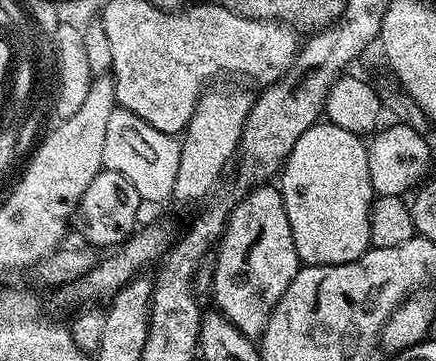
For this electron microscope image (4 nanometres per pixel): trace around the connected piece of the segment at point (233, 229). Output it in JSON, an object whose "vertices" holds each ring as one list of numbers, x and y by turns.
{"vertices":[[265,184,250,190,234,212,230,212,230,220,220,237,218,249,215,251,217,270,214,272,210,295,216,301,215,309,234,324,234,328,245,337,256,340,264,333,266,324,278,304,278,300,290,288,290,280,301,268,301,260,294,248,294,236,290,232,290,220,286,220,286,208,275,185]]}

